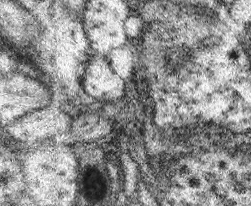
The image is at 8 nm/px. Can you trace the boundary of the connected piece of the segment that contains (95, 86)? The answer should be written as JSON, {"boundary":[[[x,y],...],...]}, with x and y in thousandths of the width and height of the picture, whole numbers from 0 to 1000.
{"boundary":[[[375,272],[351,301],[347,350],[331,374],[331,422],[367,471],[375,505],[422,510],[398,490],[454,490],[494,461],[502,393],[454,345],[430,286]]]}

